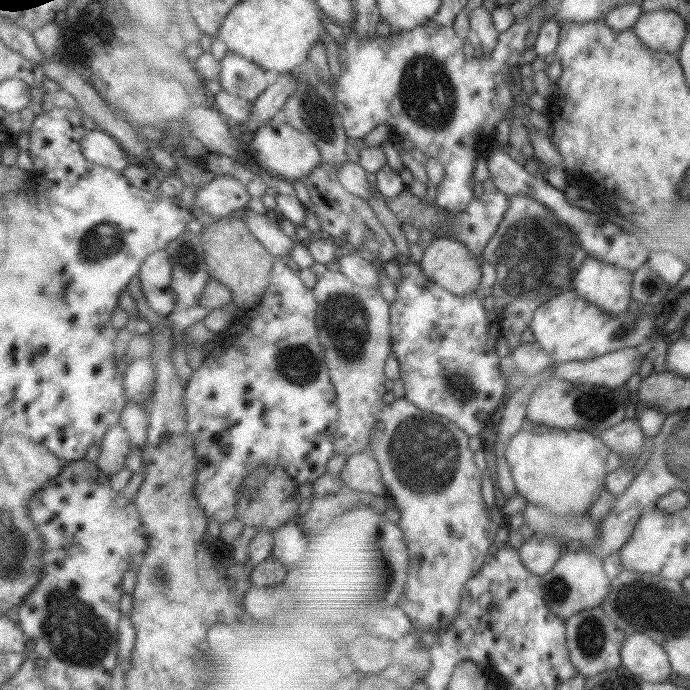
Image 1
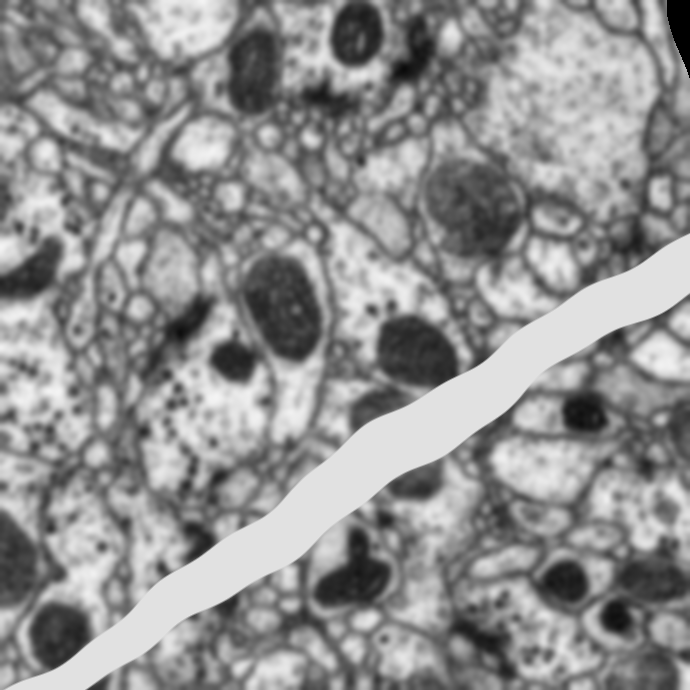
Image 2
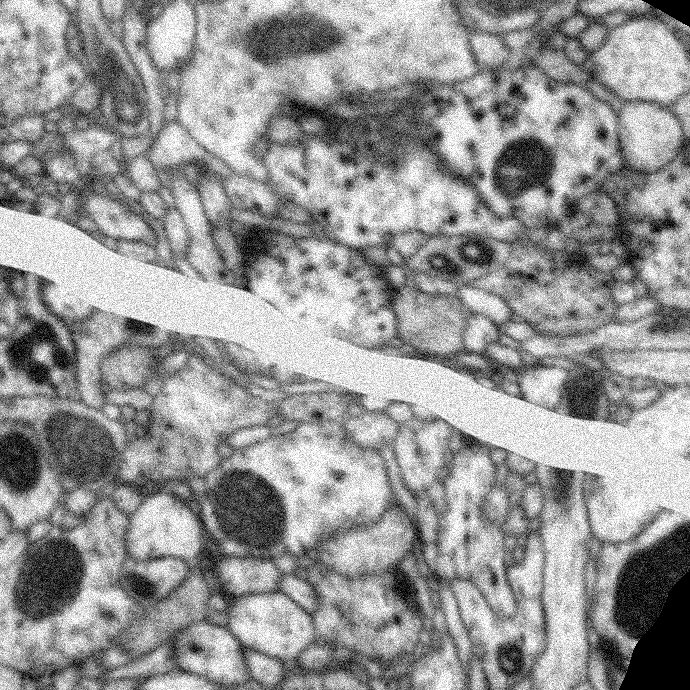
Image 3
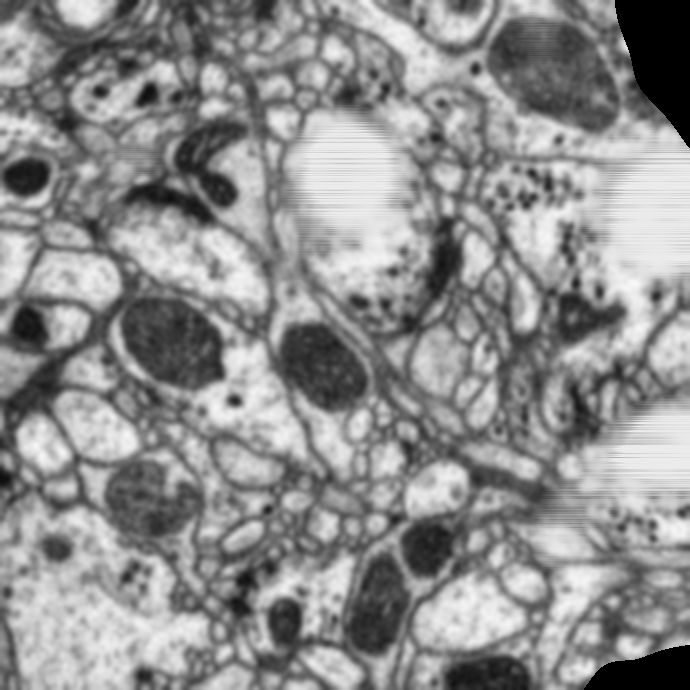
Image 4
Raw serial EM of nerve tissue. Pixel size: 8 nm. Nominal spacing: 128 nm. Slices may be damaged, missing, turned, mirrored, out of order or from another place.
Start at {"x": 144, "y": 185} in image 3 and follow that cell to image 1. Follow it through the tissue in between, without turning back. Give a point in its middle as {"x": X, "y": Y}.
{"x": 264, "y": 604}

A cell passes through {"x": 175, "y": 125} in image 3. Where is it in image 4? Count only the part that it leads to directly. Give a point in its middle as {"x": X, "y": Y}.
{"x": 339, "y": 57}

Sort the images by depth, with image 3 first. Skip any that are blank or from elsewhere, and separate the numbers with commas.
3, 4, 2, 1

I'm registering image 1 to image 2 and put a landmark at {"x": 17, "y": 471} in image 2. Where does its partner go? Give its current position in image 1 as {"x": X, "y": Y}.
{"x": 33, "y": 471}

